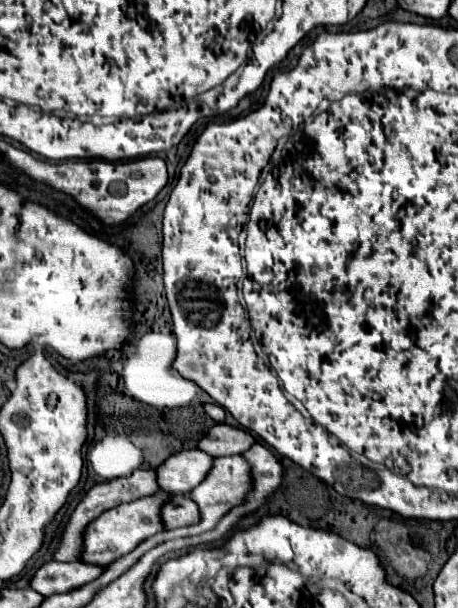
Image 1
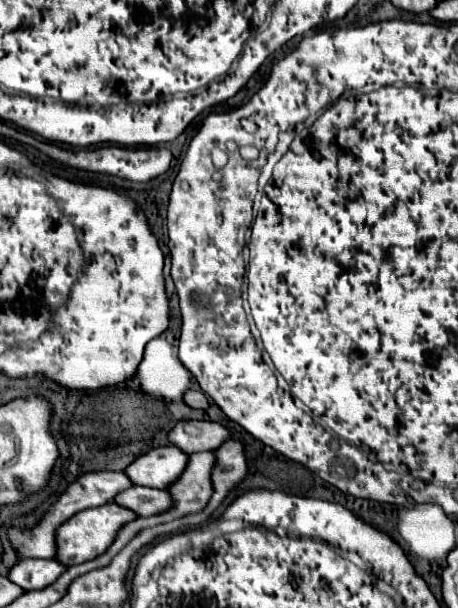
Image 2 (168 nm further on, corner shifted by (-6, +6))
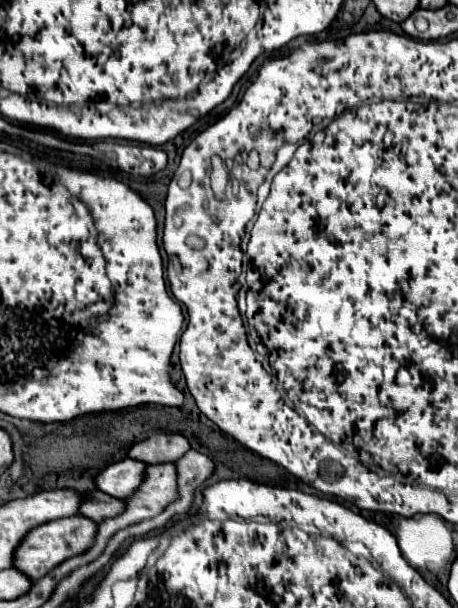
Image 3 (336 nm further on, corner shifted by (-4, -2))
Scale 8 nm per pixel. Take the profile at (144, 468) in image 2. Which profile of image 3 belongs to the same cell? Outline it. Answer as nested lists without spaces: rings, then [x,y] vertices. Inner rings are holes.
[[[123,459],[117,463],[111,463],[109,467],[105,467],[95,479],[95,487],[111,497],[125,497],[125,493],[133,493],[133,489],[137,489],[137,485],[141,483],[141,461],[133,461],[133,459]]]

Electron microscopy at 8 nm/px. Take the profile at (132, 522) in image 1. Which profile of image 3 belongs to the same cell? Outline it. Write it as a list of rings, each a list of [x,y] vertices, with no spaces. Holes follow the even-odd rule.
[[[63,517],[63,519],[55,519],[49,523],[43,523],[35,529],[31,529],[21,543],[17,545],[15,553],[13,553],[13,567],[21,573],[25,573],[31,581],[37,581],[37,577],[43,577],[45,573],[49,573],[49,569],[53,569],[53,565],[59,565],[61,561],[65,561],[65,557],[73,557],[77,553],[81,553],[81,549],[89,547],[89,541],[93,541],[93,525],[97,525],[95,521],[85,521],[85,517]]]

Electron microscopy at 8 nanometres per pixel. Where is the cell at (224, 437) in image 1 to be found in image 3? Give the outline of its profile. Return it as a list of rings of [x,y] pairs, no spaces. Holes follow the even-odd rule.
[[[157,433],[151,435],[139,443],[135,443],[129,451],[127,457],[135,461],[143,461],[147,465],[155,463],[173,463],[177,457],[187,453],[191,447],[187,439],[179,433]]]

